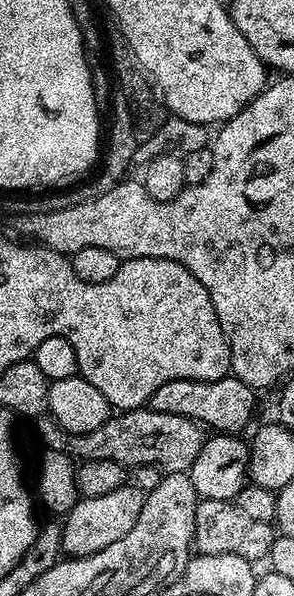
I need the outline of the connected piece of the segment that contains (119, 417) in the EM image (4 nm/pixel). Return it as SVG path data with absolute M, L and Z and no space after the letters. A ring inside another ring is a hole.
M146 406L136 411L112 414L105 425L87 434L72 435L47 413L36 416L32 423L41 447L46 450L65 453L81 461L111 460L128 469L153 466L163 473L190 472L197 453L201 453L209 438L208 432L189 417L177 417L177 413L157 413Z

